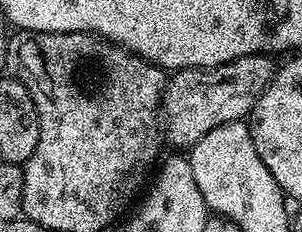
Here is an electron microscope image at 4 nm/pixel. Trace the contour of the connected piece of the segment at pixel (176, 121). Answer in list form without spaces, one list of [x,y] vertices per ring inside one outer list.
[[[271,55],[243,56],[234,62],[217,64],[214,68],[181,68],[176,76],[167,81],[162,101],[162,128],[166,133],[166,140],[173,144],[173,149],[191,149],[204,135],[214,130],[215,127],[226,123],[243,121],[251,117],[252,107],[258,102],[258,98],[270,86],[270,82],[276,76],[277,61]]]

